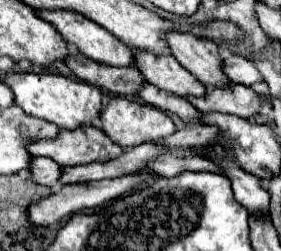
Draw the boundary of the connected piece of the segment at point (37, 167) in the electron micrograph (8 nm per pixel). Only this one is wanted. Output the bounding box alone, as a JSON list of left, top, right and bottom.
[30,158,60,188]

